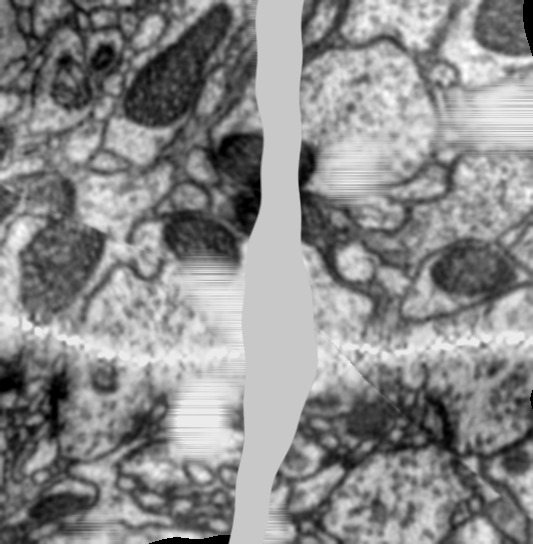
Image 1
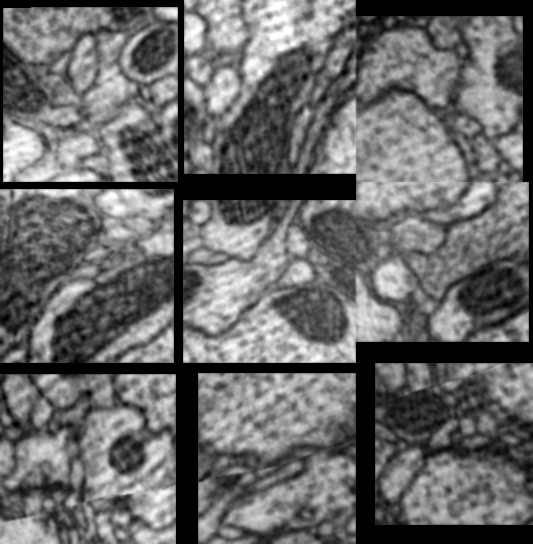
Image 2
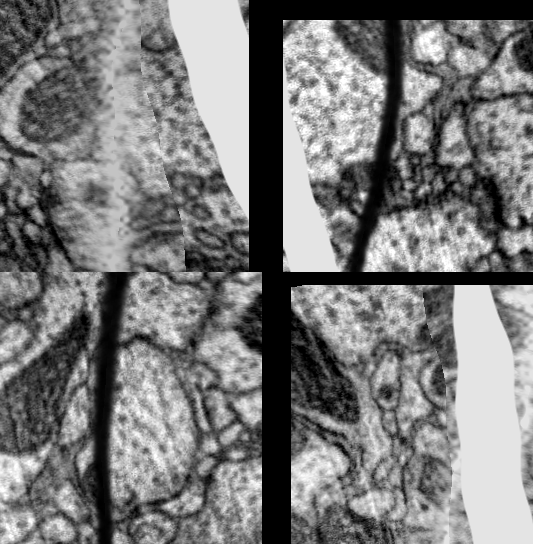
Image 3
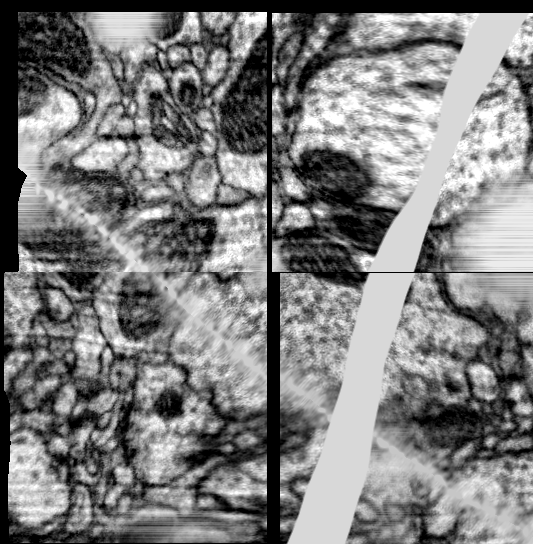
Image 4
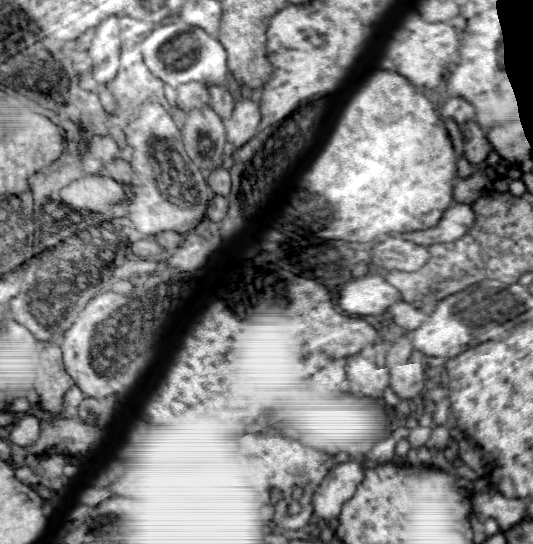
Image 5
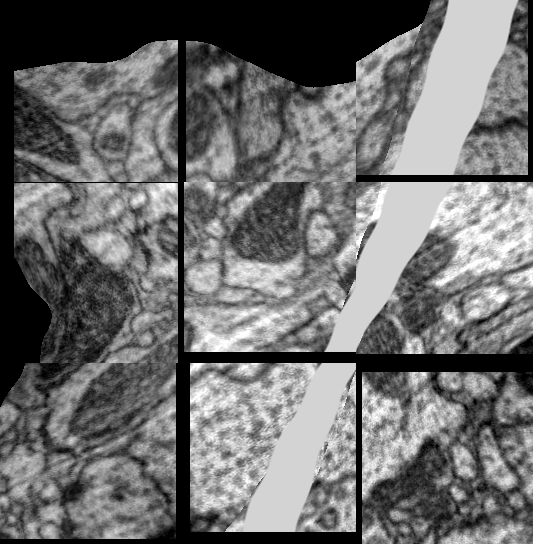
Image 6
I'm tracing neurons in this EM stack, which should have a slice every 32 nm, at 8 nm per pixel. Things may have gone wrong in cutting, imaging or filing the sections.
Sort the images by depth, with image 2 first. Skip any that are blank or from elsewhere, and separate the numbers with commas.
2, 5, 4, 1, 3, 6

